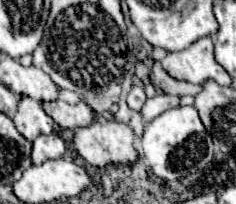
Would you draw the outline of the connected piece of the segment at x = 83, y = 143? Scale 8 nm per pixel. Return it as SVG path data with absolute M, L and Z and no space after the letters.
M98 120L90 126L74 130L76 152L92 166L132 164L138 156L134 132L116 120Z

